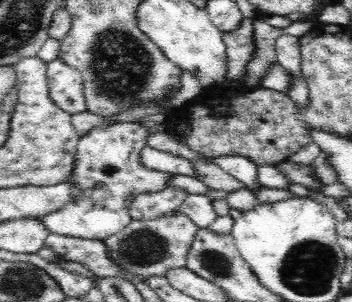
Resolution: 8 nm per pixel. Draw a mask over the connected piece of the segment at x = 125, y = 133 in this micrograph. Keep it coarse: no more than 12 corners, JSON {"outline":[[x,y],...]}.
{"outline":[[140,122],[94,127],[66,183],[83,193],[42,221],[50,233],[106,240],[130,203],[174,174],[146,169]]}

